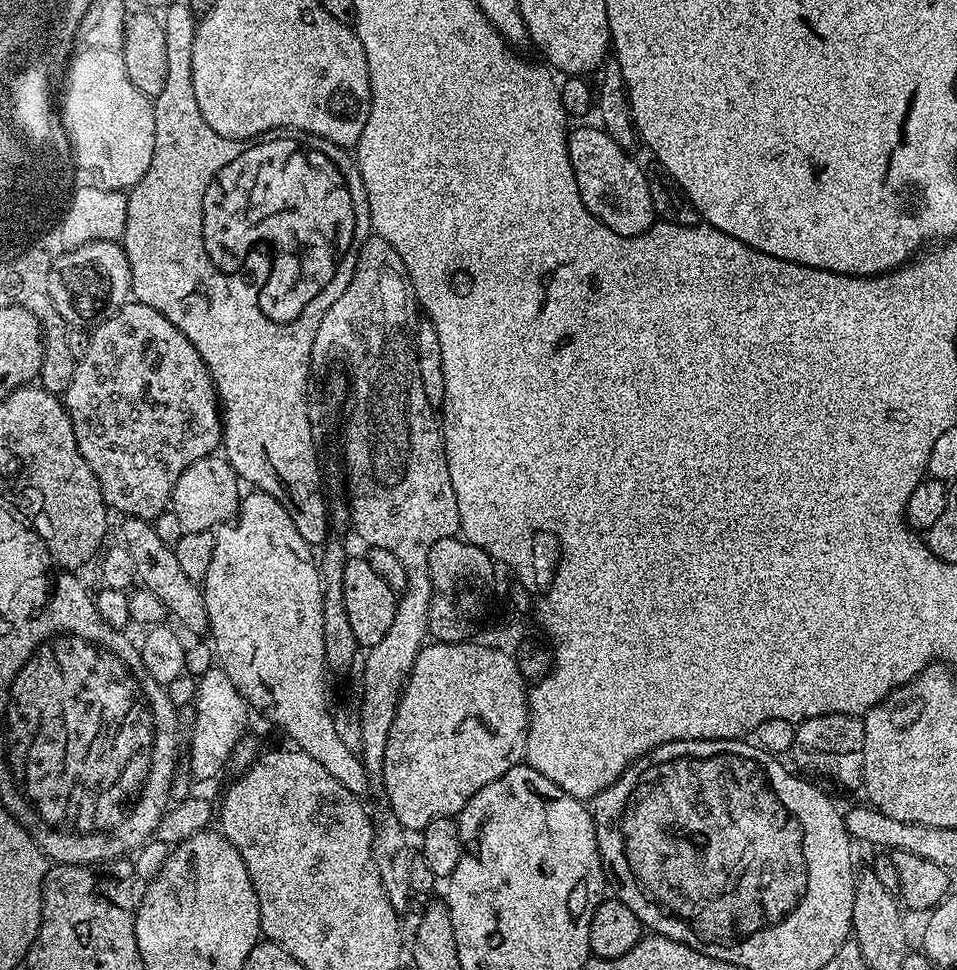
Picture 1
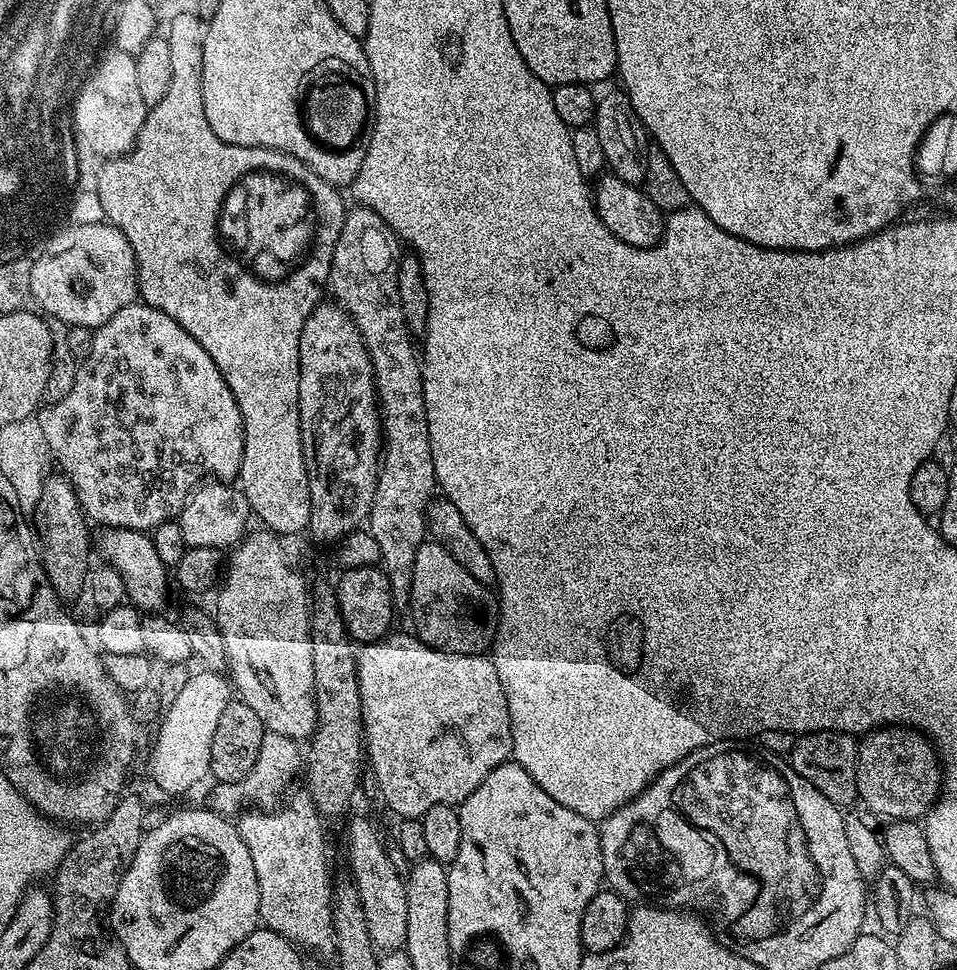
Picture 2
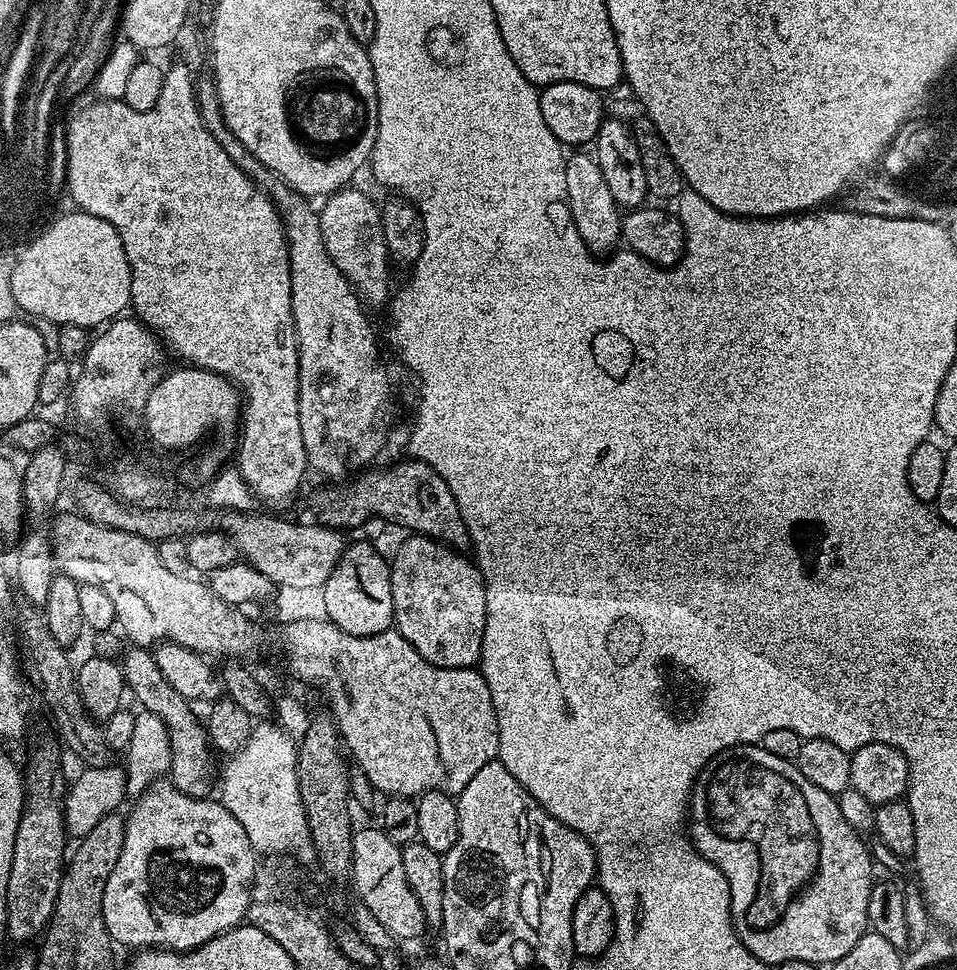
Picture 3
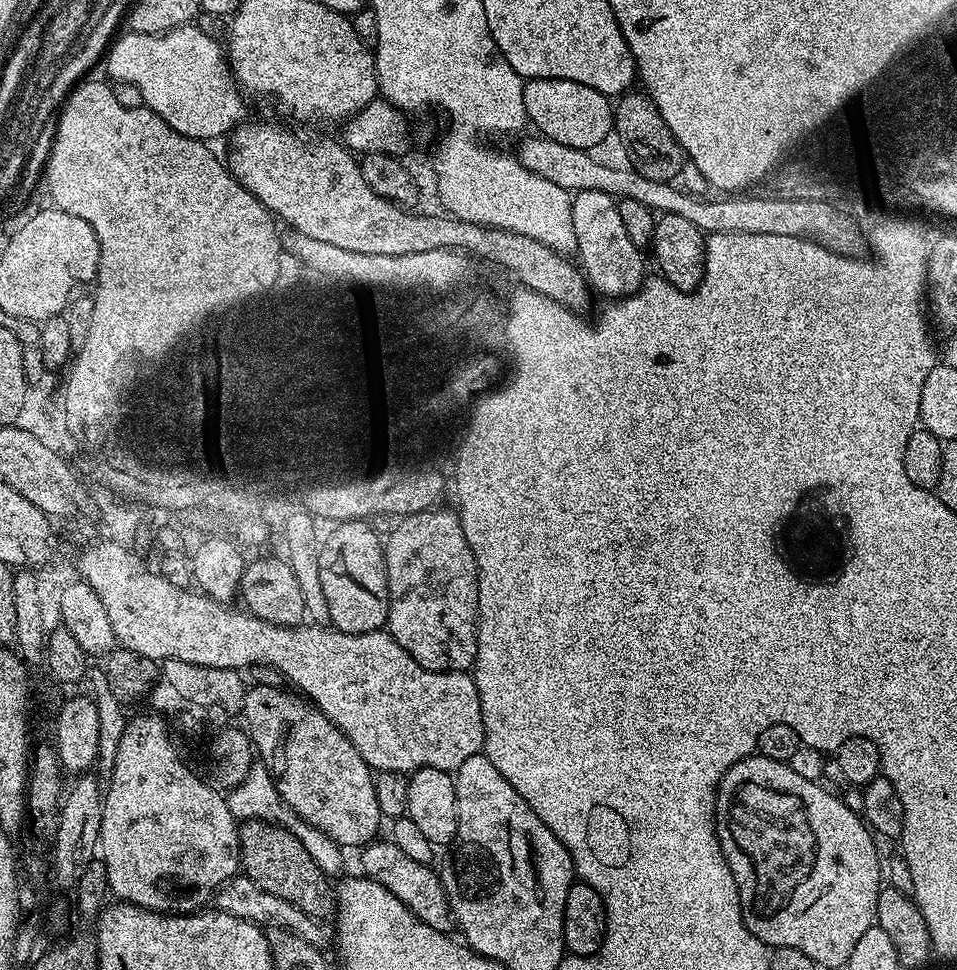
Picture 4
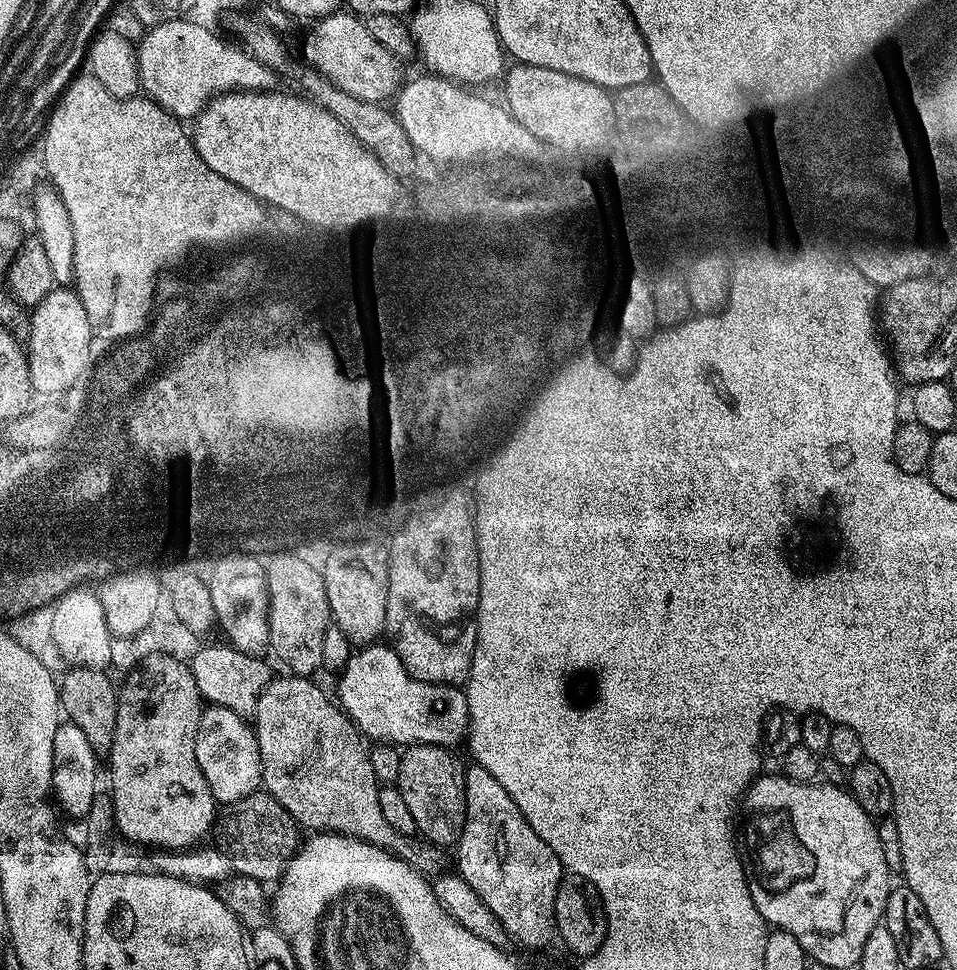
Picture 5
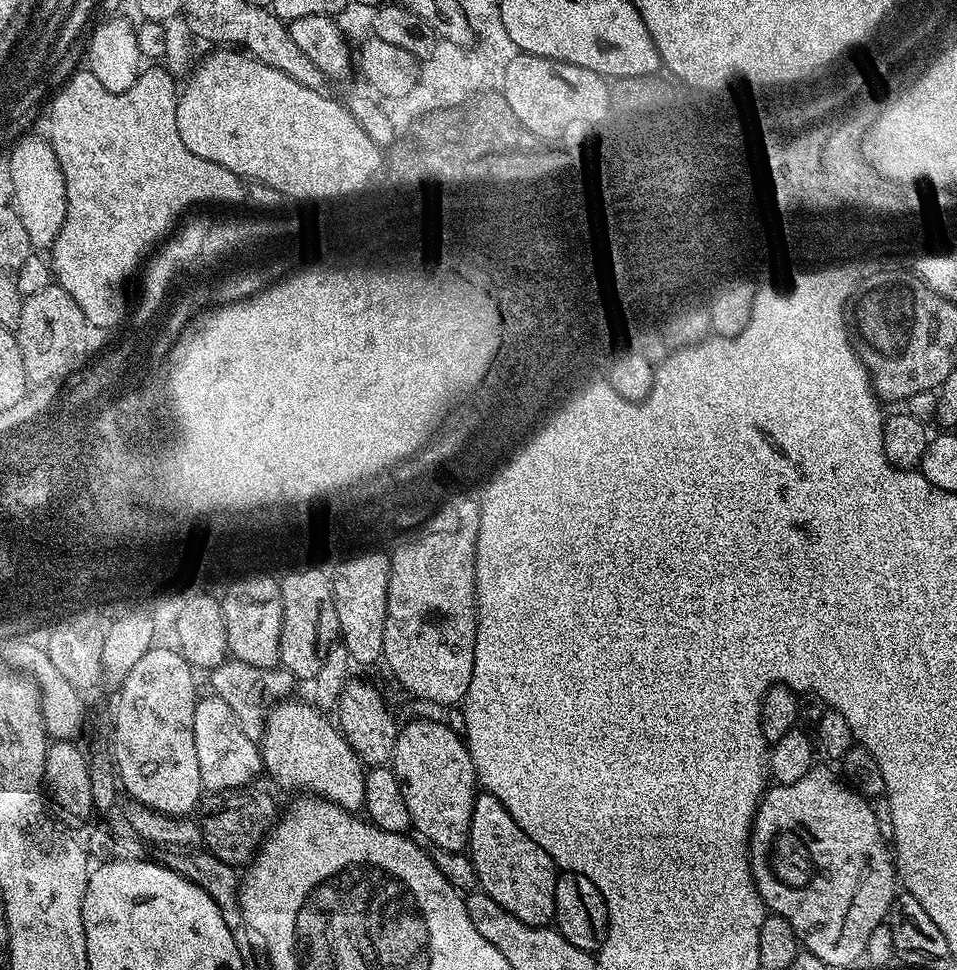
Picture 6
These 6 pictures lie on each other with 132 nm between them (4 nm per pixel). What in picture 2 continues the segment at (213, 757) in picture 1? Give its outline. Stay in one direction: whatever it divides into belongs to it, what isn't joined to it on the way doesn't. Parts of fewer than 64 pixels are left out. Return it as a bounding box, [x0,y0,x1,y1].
[146,669,232,796]

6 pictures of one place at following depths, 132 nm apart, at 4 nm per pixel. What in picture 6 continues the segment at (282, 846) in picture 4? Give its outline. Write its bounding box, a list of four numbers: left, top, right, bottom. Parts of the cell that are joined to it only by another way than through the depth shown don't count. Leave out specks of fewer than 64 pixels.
[198,786,278,865]

